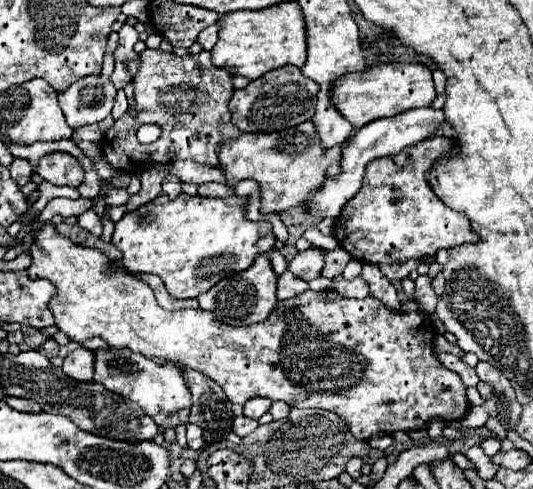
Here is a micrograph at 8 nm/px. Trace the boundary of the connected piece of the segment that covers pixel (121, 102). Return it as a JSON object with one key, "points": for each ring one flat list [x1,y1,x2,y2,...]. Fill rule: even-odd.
{"points":[[119,90,117,98,115,98,115,106,113,106,111,116,113,116,113,120,119,120,125,112,127,112,127,98,125,98,125,92]]}

